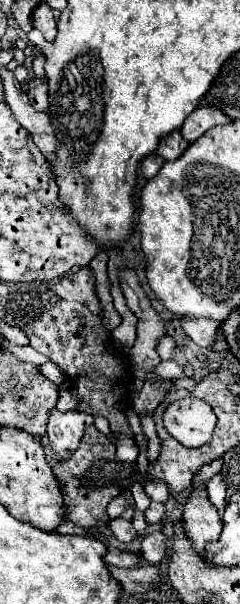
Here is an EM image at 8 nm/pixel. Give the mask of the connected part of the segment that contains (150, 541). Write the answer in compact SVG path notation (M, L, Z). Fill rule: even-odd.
M152 532L142 540L142 548L140 548L144 560L148 564L158 564L162 562L162 558L168 552L168 540L162 532Z

